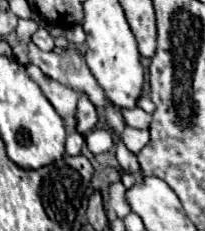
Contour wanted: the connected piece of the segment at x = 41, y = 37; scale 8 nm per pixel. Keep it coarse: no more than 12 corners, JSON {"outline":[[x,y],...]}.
{"outline":[[45,28],[31,36],[41,50],[53,50],[53,36]]}

